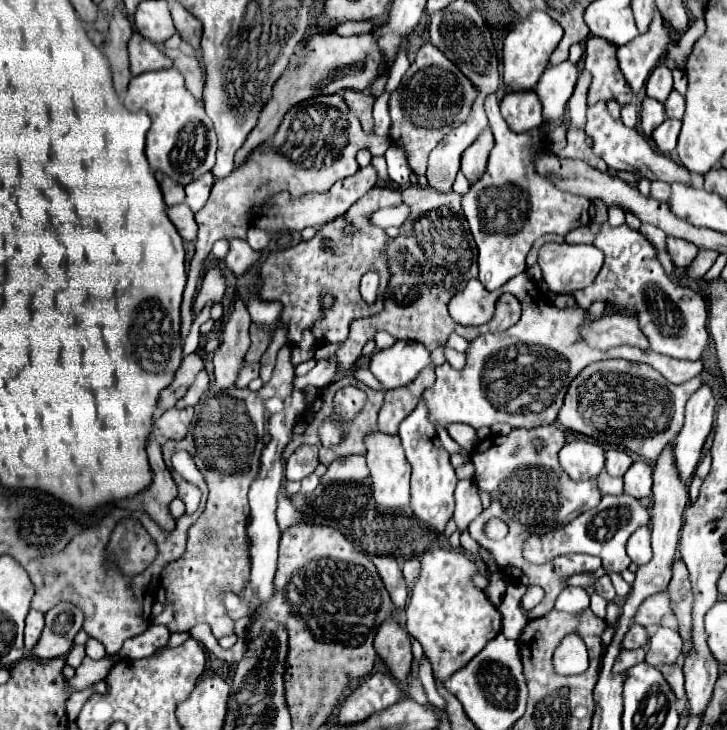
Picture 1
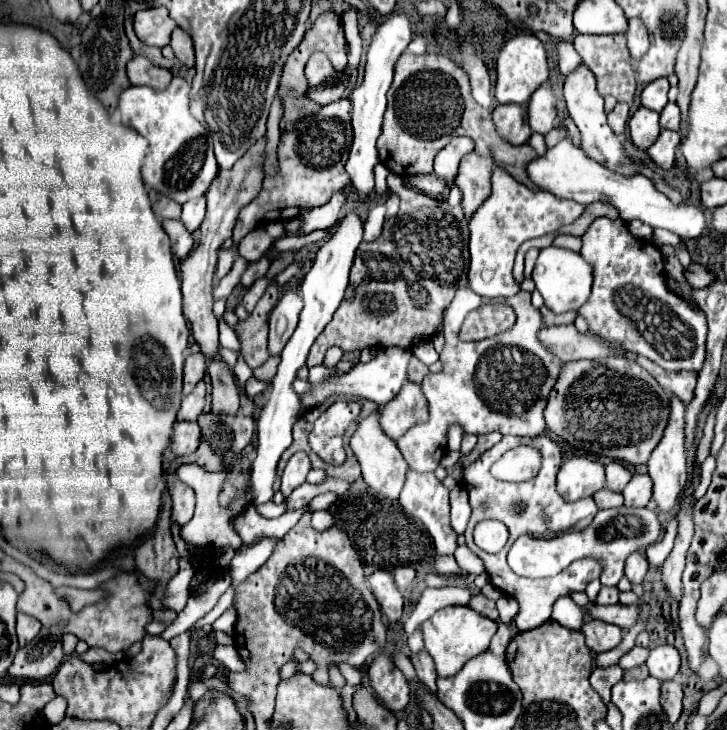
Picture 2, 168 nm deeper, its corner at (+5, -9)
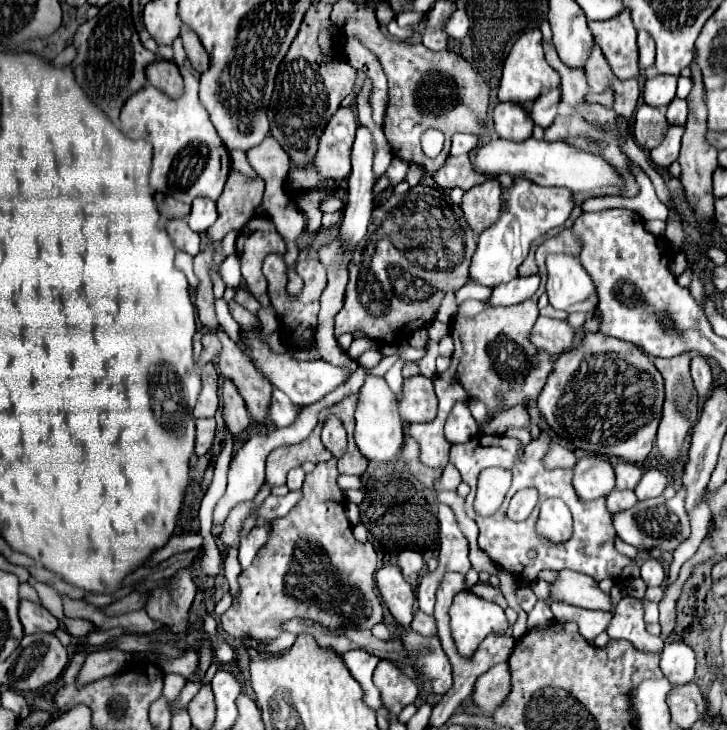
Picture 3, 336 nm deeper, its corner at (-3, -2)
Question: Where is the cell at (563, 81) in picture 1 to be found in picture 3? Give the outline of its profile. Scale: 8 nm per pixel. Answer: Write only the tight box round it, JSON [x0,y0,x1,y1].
[530,89,560,129]

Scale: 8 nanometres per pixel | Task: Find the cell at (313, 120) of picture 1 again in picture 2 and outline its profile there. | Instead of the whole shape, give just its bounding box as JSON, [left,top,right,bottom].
[232,100,352,250]

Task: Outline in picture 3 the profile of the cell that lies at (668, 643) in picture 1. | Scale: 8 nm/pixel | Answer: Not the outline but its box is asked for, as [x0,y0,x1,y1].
[660,641,696,685]

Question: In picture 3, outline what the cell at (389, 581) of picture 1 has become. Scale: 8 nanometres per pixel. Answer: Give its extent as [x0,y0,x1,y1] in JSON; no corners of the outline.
[376,563,414,627]

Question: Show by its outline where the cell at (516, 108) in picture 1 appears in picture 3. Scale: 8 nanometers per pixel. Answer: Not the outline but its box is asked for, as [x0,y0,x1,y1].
[494,103,534,141]

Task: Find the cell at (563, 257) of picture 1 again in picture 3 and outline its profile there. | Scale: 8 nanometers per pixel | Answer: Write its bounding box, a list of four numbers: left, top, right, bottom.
[546,255,598,313]

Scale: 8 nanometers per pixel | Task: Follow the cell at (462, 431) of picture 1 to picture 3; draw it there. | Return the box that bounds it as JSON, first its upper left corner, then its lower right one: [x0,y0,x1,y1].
[444,401,478,443]

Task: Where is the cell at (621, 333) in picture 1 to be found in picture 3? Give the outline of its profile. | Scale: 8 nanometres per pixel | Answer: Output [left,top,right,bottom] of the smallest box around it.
[528,317,576,355]

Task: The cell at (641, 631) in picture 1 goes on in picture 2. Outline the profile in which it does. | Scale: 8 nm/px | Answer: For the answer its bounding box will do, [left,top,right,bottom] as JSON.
[582,620,624,652]

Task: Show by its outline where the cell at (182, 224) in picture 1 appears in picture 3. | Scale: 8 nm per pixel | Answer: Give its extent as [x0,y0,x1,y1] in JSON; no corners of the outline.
[166,219,200,257]

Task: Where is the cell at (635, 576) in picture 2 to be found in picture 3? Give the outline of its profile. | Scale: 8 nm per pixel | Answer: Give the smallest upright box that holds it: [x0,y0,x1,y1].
[640,559,666,587]

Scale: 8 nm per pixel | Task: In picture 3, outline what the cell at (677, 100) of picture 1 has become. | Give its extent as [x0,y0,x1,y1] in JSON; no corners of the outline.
[666,99,688,125]

